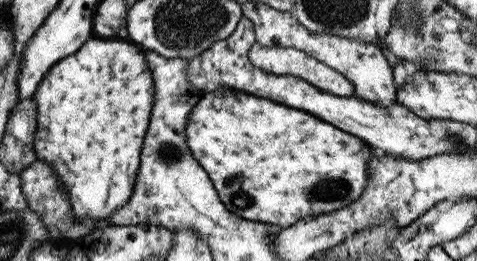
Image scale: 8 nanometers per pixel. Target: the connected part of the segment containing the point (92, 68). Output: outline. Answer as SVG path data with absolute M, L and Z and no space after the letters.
M91 37L76 53L52 66L33 94L34 103L38 106L38 129L33 150L37 152L38 160L51 165L63 185L75 221L90 217L97 219L97 226L102 221L108 224L112 214L128 204L132 196L156 97L152 72L145 59L146 52L148 50L129 40Z

